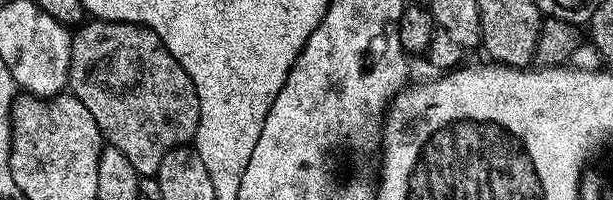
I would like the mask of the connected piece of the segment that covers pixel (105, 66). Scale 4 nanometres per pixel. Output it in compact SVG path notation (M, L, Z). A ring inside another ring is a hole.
M88 20L75 27L70 48L67 89L90 111L98 124L103 141L118 148L137 174L155 176L164 154L175 146L188 146L196 137L200 105L198 92L182 64L162 44L153 30L133 22Z

